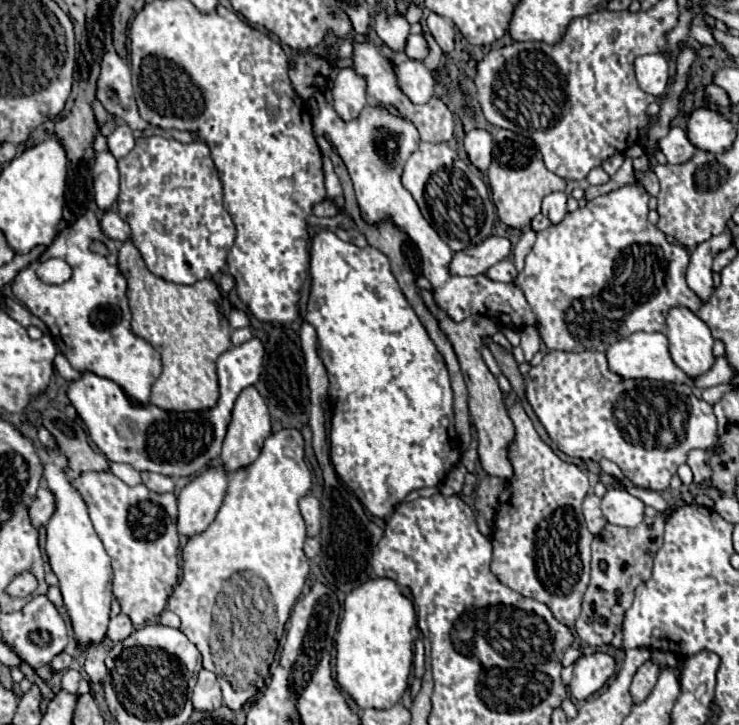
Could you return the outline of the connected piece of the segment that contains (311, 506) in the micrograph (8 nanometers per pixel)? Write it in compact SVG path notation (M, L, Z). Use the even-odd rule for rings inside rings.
M309 493L309 495L299 499L299 509L301 509L301 515L303 515L305 525L307 525L307 535L317 537L319 527L321 527L321 503L317 501L315 495Z

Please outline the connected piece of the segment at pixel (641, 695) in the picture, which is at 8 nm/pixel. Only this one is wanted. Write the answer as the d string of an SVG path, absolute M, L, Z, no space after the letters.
M647 661L641 665L641 669L637 669L635 677L633 677L633 683L631 683L631 697L633 697L633 703L643 703L649 693L653 691L655 683L657 683L657 677L659 677L659 669Z

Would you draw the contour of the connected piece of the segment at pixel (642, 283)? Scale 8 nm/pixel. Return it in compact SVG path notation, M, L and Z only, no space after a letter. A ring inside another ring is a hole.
M635 183L589 201L585 207L569 213L561 223L537 233L537 241L515 283L525 293L525 299L537 317L537 329L547 349L567 353L603 351L607 345L629 337L631 333L663 331L665 313L677 305L675 301L685 301L685 307L691 311L701 307L699 297L685 283L689 265L687 249L669 243L665 235L649 223L647 203L649 193Z

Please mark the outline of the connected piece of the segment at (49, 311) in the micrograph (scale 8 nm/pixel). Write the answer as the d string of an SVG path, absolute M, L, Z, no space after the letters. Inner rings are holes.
M87 211L85 215L81 215L73 225L67 225L65 229L59 231L59 235L55 237L55 241L51 243L51 247L47 247L43 251L43 255L31 263L27 269L23 269L11 283L11 295L17 297L17 301L21 305L25 305L35 317L39 317L47 329L51 331L51 337L55 341L55 345L59 347L59 351L69 359L71 367L77 369L77 371L91 371L99 377L105 377L105 379L111 379L115 381L117 385L121 385L125 389L125 393L129 397L133 397L135 401L139 403L147 403L149 401L149 391L151 391L151 385L155 383L155 379L161 375L161 355L153 349L153 345L141 337L137 337L133 331L131 331L131 313L129 313L129 305L127 305L127 297L125 297L125 289L127 289L127 281L125 277L121 275L121 271L117 269L117 247L115 247L115 241L107 239L103 233L101 233L101 227L99 227L99 219L93 211ZM91 241L101 241L107 245L109 249L109 255L107 257L101 257L97 253L93 253L89 249ZM51 257L59 257L63 261L67 261L73 269L73 277L63 283L63 285L47 285L43 283L39 277L37 277L37 267L41 265L41 261L47 261ZM97 311L97 321L103 321L101 327L93 325L91 321L91 315Z

